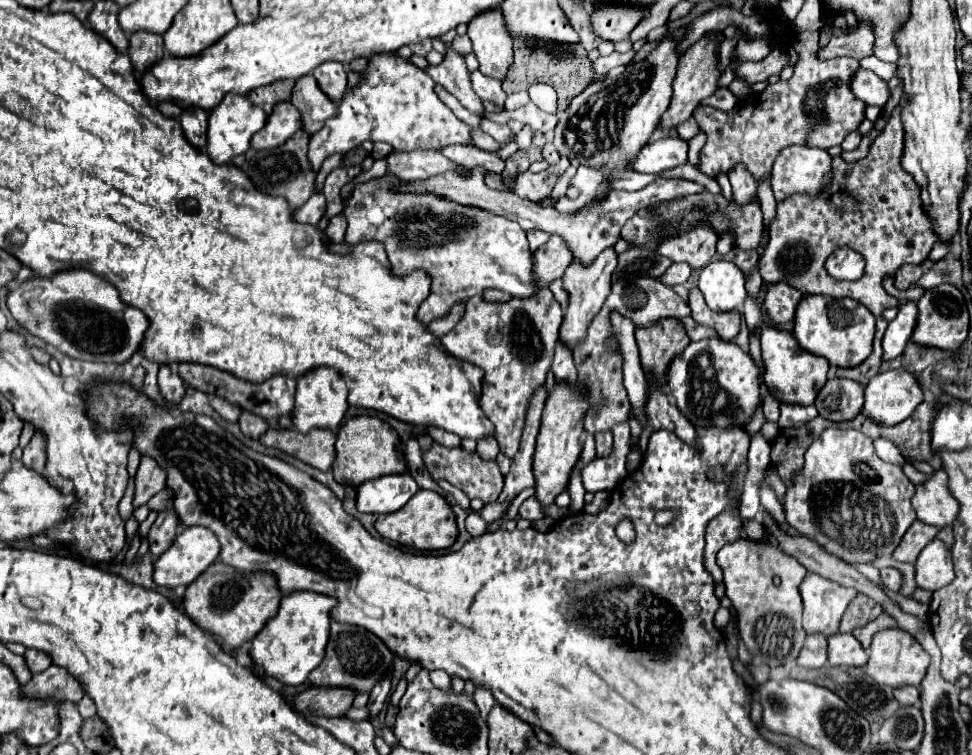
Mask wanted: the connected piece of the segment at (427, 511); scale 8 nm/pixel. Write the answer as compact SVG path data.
M420 489L400 511L388 513L388 515L378 515L376 519L376 531L390 541L396 541L406 547L416 547L420 551L438 551L438 549L448 549L458 537L458 527L456 527L456 515L446 503L446 499L434 491Z

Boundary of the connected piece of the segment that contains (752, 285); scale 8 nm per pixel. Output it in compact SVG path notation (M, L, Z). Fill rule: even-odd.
M758 269L752 273L752 277L746 281L746 287L748 287L748 293L752 293L750 297L758 297L760 295L760 289L762 289L762 277L758 273Z

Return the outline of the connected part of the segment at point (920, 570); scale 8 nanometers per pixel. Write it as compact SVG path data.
M934 539L918 555L916 583L918 583L920 589L938 591L940 587L952 583L952 579L954 579L952 555L950 555L948 547L940 539Z

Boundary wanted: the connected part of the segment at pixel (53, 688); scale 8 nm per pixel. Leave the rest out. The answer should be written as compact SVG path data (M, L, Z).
M50 665L40 675L34 675L28 685L24 685L24 695L32 695L32 699L68 699L68 701L80 701L84 697L82 685L62 667Z

